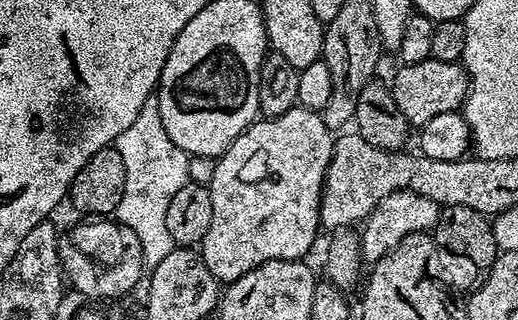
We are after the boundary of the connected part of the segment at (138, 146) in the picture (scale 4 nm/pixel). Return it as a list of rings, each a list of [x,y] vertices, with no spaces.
[[[154,97],[146,100],[137,119],[118,136],[113,146],[121,154],[125,165],[125,189],[113,216],[137,235],[141,242],[143,265],[151,271],[177,246],[166,228],[165,217],[170,199],[189,182],[190,157],[175,146],[165,133],[161,126],[159,104]]]

